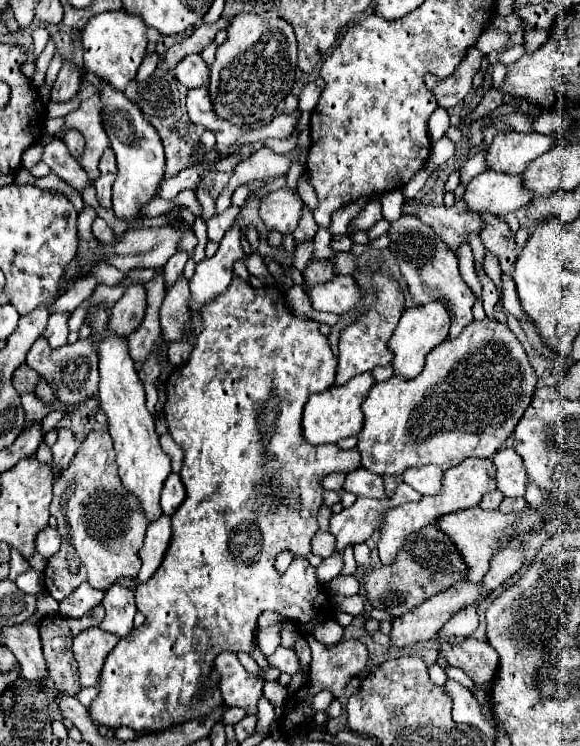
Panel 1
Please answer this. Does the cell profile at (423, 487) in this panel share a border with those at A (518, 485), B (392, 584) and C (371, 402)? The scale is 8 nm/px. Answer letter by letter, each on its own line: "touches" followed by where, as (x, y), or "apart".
A: apart
B: apart
C: touches (422, 465)

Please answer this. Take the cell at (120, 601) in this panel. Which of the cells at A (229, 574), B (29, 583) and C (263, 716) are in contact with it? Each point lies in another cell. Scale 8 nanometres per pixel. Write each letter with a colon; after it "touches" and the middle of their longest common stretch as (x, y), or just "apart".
A: touches (134, 600)
B: apart
C: apart

